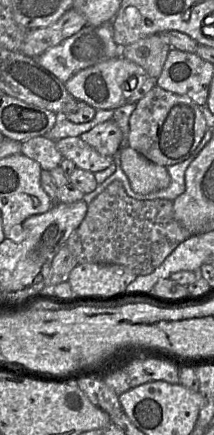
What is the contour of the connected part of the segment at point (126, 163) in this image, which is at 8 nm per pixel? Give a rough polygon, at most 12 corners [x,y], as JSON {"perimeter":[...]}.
{"perimeter":[[130,146],[120,166],[135,192],[149,194],[170,184],[165,166]]}

